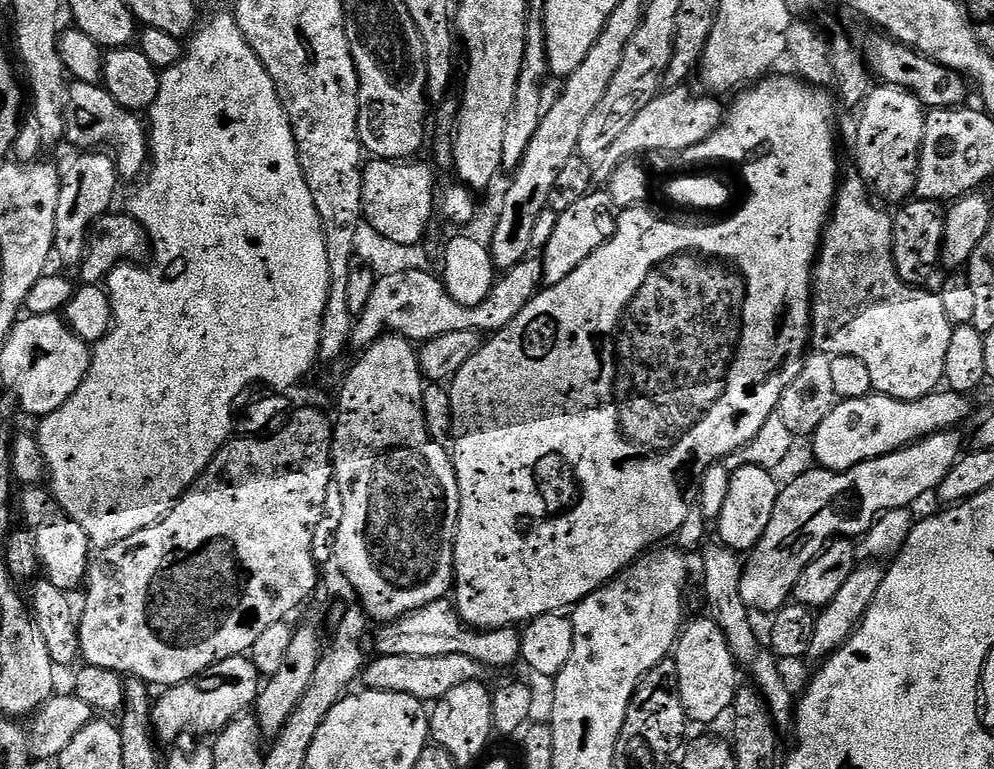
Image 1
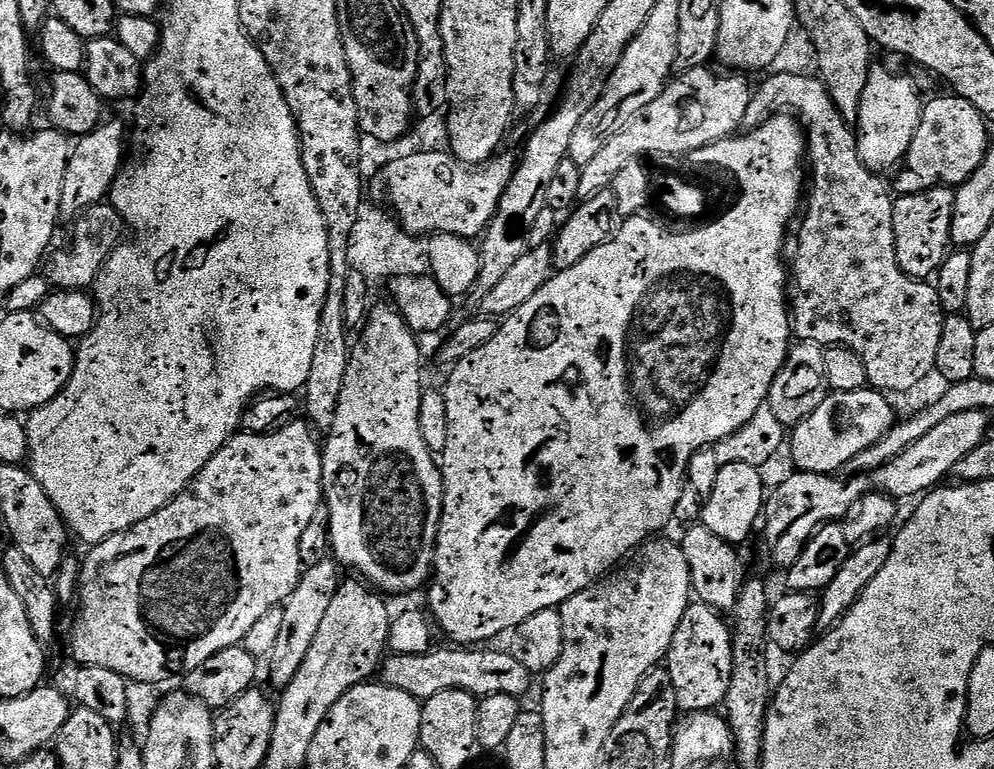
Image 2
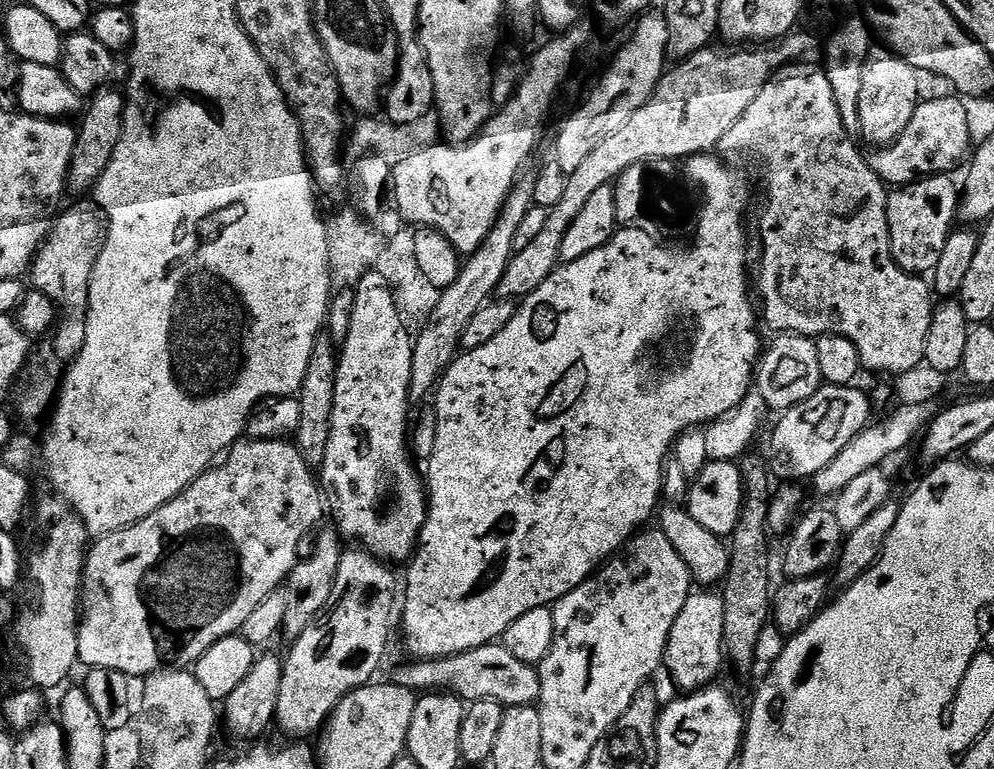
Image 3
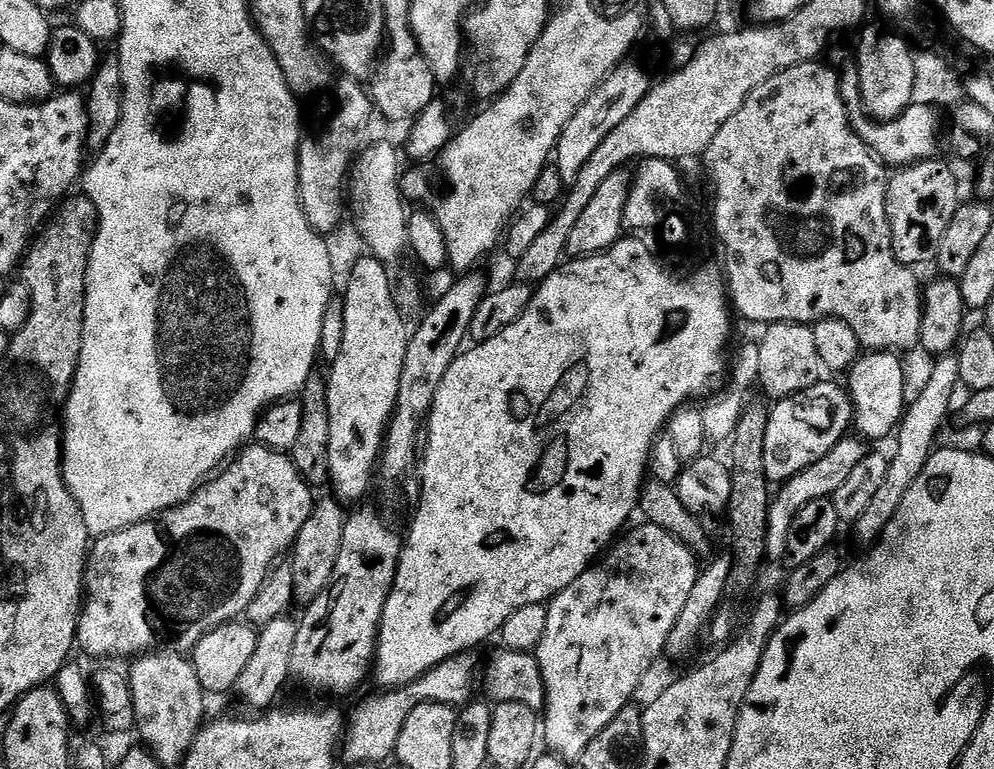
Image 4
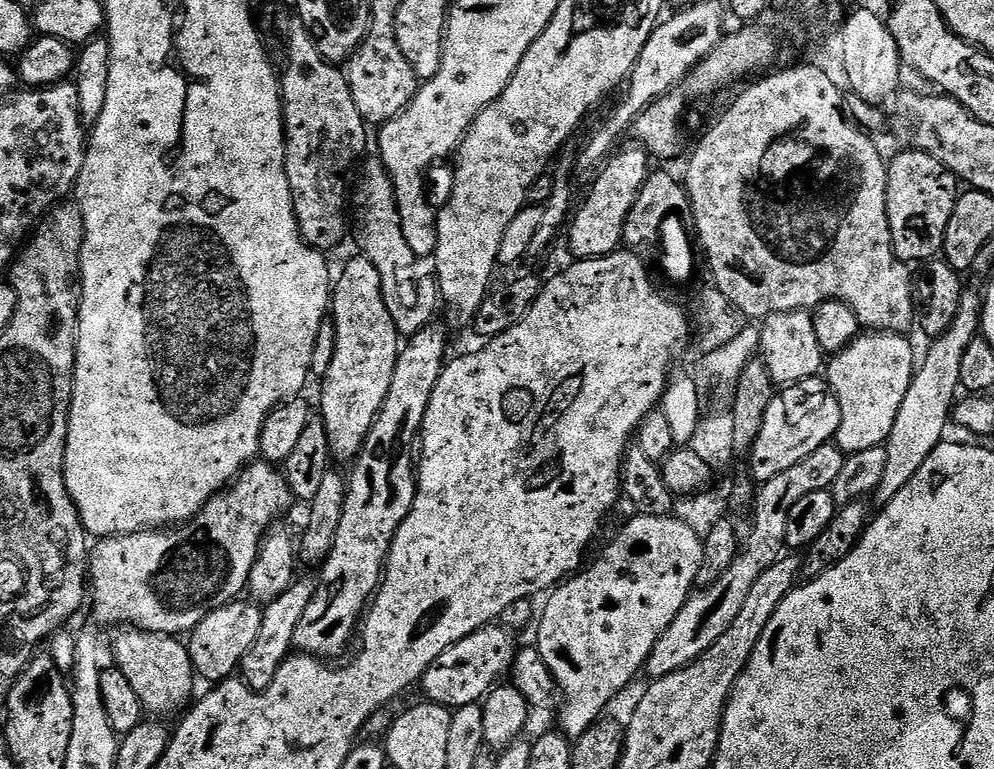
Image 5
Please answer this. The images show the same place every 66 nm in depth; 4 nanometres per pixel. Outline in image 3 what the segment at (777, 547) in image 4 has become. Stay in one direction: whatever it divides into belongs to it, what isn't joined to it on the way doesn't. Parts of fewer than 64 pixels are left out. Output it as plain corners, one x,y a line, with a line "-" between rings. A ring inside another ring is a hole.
936,400
928,401
924,405
904,405
896,406
896,409
885,418
881,424
873,423
871,426
862,429
842,450
842,454
838,454
838,458
834,458
834,462
830,462
830,466
826,466
822,470
818,470
815,476
811,477
810,484
816,487
816,492
820,496
835,497
840,492
846,490
846,486
854,481
854,478
870,470
878,467
883,459
894,451
902,451
909,447
911,440
920,433
923,433
931,424
932,419
936,417
938,404

